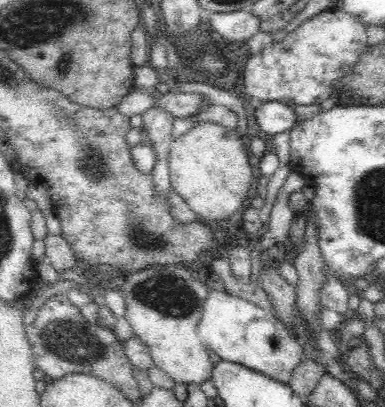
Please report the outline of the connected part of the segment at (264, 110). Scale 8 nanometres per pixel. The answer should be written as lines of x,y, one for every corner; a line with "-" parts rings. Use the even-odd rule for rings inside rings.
281,100
265,101
255,110
255,119
261,127
260,135
274,136
295,126
293,105

